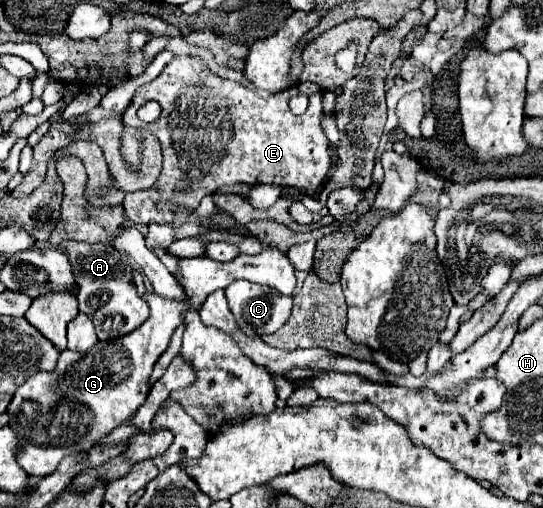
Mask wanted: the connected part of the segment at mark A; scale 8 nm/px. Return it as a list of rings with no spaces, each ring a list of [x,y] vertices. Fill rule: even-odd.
[[[64,240],[58,246],[66,252],[72,264],[80,312],[92,318],[98,332],[98,340],[116,340],[138,328],[148,318],[148,304],[142,300],[132,282],[132,264],[126,254],[118,252],[114,246],[104,242],[90,244]]]

